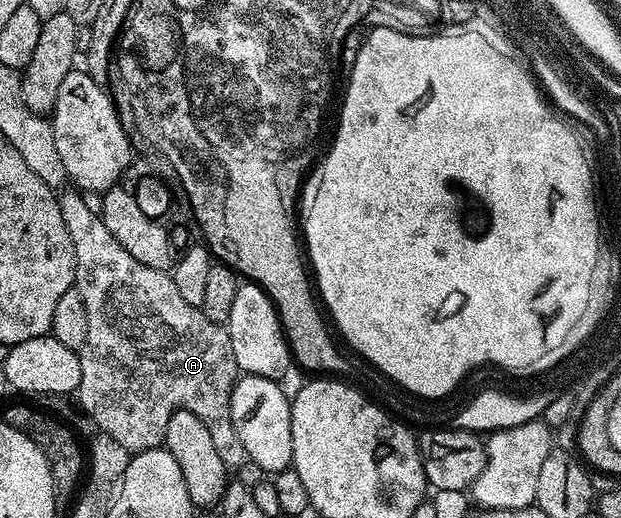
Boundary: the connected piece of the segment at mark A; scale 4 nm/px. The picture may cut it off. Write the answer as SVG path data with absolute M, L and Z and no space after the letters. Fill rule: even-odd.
M67 187L58 198L61 219L65 219L65 231L69 231L75 252L73 288L81 295L81 303L85 303L87 330L83 348L78 350L81 383L77 398L80 407L91 416L99 433L117 439L131 455L160 448L171 416L178 409L193 411L193 415L209 427L209 435L213 435L213 444L221 454L221 463L225 463L229 471L236 471L248 459L245 446L237 439L237 431L233 431L229 411L231 392L241 374L237 359L233 359L233 343L229 343L226 328L210 321L200 306L185 303L170 272L137 263L137 259L113 239L102 217L89 208L86 198L78 190Z

